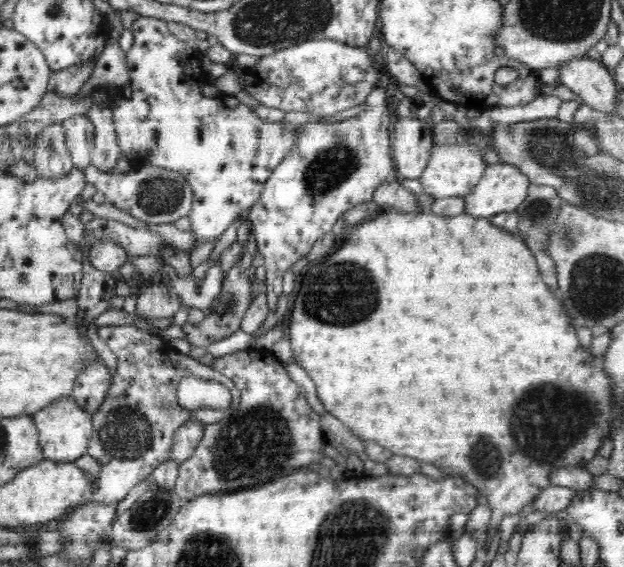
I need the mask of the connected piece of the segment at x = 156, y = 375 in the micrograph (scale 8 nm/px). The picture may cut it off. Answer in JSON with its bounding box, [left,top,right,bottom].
[88,325,242,504]

